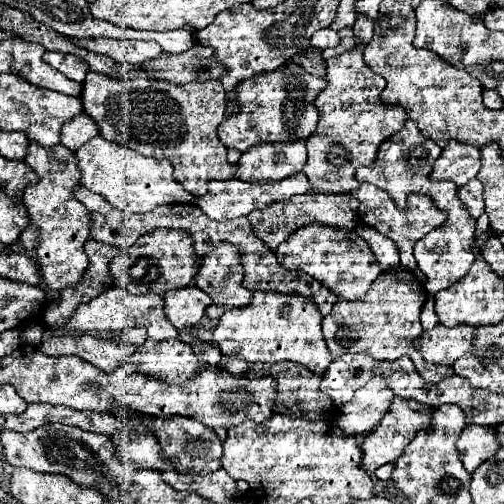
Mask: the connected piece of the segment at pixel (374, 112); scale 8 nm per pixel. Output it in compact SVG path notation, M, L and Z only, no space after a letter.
M357 44L345 54L325 62L327 88L315 100L319 124L307 140L309 158L303 168L303 174L309 178L315 192L347 194L355 190L359 184L355 180L355 170L359 166L369 166L377 154L377 146L401 130L409 118L403 106L381 102L381 92L387 86L387 80L365 66L363 46L365 44Z

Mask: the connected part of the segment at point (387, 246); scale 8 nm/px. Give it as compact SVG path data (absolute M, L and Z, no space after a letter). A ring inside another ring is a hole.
M357 223L355 232L369 244L383 272L391 268L399 268L399 248L395 246L393 240L381 236L375 228L369 228L363 223Z

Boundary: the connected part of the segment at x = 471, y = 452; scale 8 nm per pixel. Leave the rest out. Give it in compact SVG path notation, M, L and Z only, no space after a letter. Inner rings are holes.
M469 424L457 442L457 450L461 454L461 462L465 470L473 472L481 462L491 458L501 446L499 436L501 434L495 426Z

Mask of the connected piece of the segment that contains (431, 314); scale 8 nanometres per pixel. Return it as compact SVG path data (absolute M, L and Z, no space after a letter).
M433 296L427 298L427 302L423 304L423 312L421 312L421 324L423 324L423 330L429 330L433 328L435 324L439 324L439 318L433 310Z

